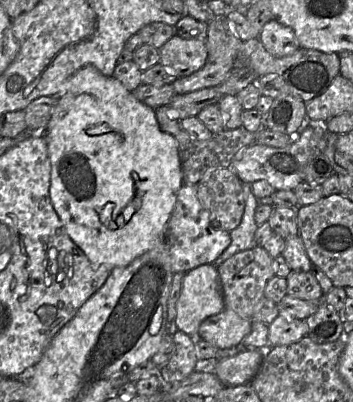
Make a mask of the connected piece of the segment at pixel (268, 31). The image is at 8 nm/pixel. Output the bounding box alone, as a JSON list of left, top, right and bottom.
[258,19,300,57]

